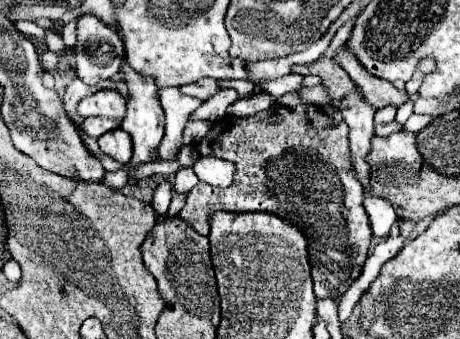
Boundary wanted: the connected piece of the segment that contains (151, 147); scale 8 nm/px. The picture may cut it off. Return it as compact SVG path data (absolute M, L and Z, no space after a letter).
M126 61L122 65L122 71L126 75L126 85L130 89L130 99L126 103L126 117L122 121L122 129L126 133L130 133L132 137L132 149L134 149L134 155L128 163L126 169L120 169L116 173L106 173L104 177L104 185L110 185L114 189L122 189L126 183L128 183L128 177L130 177L130 171L136 167L136 165L142 165L142 163L152 163L152 161L160 161L158 157L158 145L162 141L162 135L164 135L164 111L158 103L158 87L154 85L154 81L142 81L142 77L138 77L138 73L134 73L132 69L126 69Z

